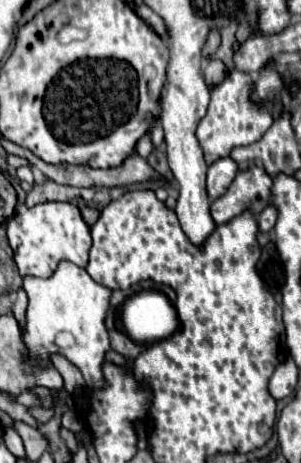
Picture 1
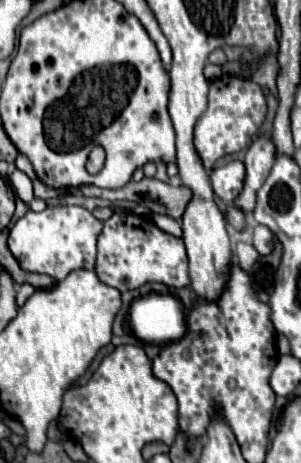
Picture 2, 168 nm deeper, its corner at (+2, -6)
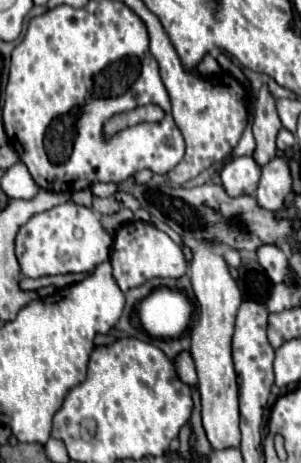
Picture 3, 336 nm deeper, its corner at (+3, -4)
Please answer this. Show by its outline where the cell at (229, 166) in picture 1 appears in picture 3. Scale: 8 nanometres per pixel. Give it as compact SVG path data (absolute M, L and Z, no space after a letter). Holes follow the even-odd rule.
M234 156L220 172L220 182L228 196L254 194L260 178L260 166L252 156Z

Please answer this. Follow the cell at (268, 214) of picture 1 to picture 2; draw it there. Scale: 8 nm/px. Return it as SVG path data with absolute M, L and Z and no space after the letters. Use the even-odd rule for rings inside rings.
M257 226L255 228L255 236L253 236L253 246L261 256L267 256L273 252L273 234L269 228L265 226Z

